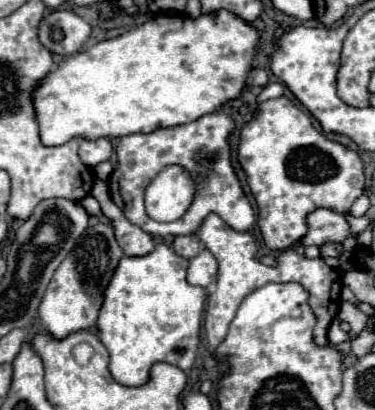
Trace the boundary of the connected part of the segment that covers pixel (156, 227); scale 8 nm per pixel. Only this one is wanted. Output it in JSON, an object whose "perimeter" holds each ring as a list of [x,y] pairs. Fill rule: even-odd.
{"perimeter":[[[216,111],[192,123],[184,123],[176,127],[160,127],[152,133],[132,133],[132,135],[120,137],[118,147],[116,147],[118,167],[108,179],[112,201],[122,209],[128,221],[132,221],[134,225],[142,227],[146,233],[156,235],[156,237],[194,233],[200,221],[210,211],[218,213],[232,229],[248,231],[254,225],[256,215],[232,167],[230,141],[228,141],[232,131],[234,131],[234,121],[224,111]],[[168,165],[180,165],[196,181],[196,197],[190,203],[188,211],[178,221],[160,223],[146,215],[144,191],[150,185],[150,181]]]}

